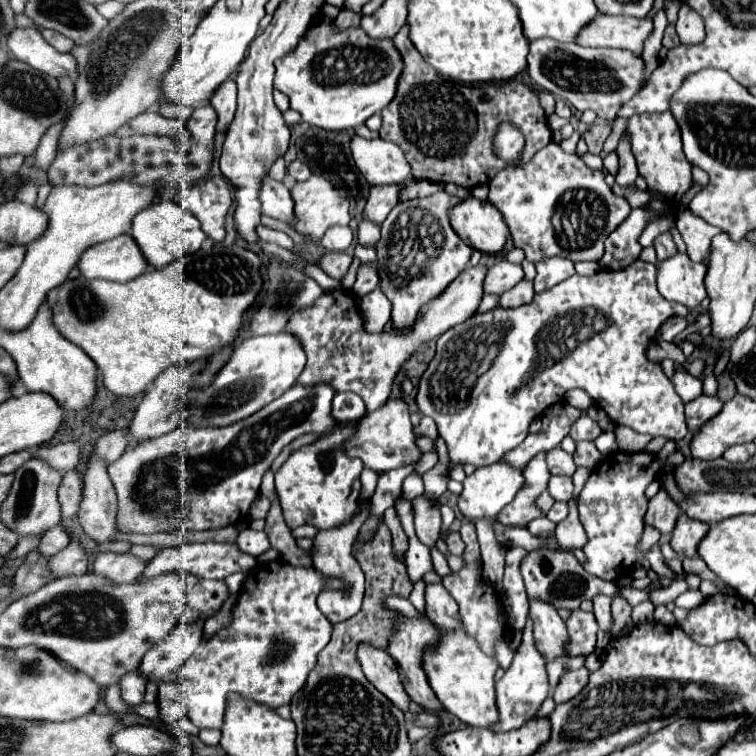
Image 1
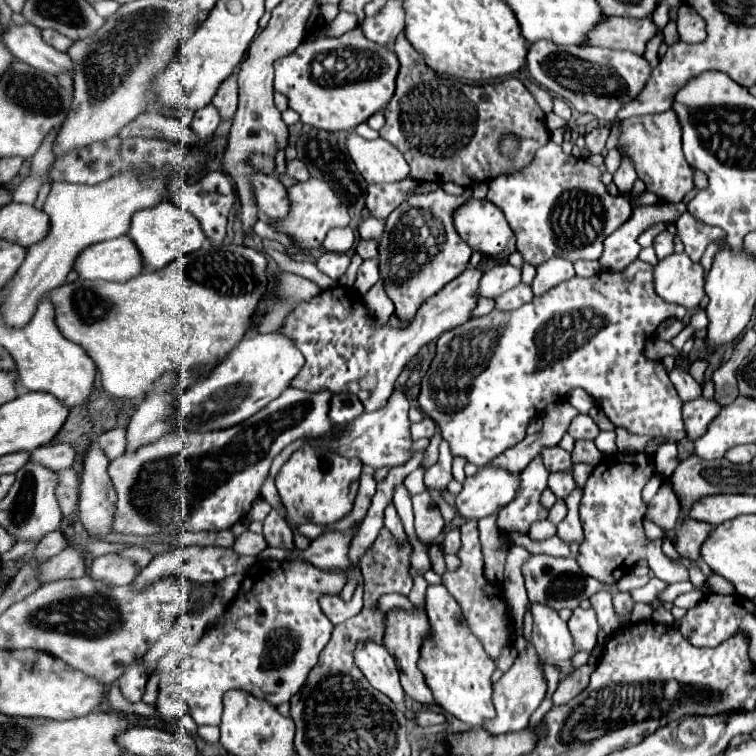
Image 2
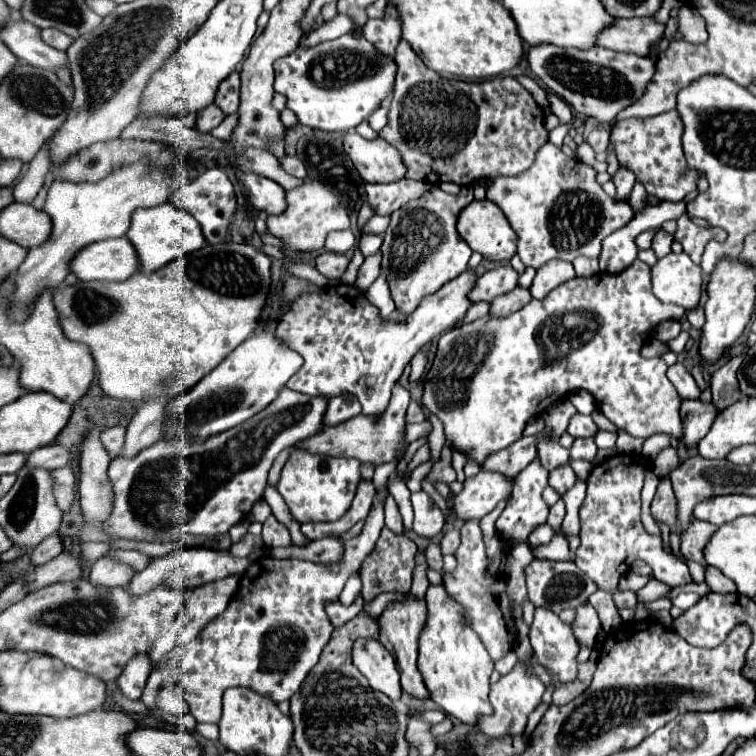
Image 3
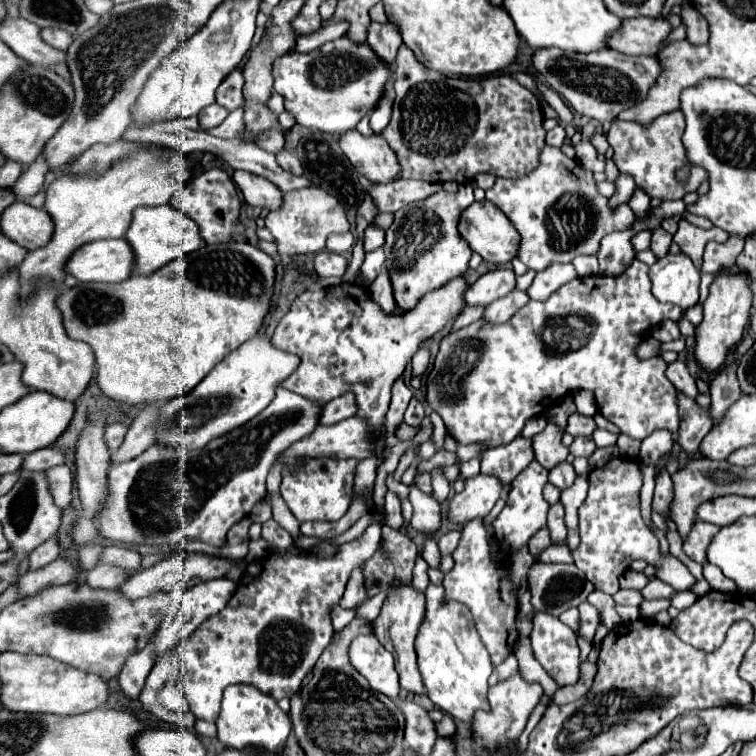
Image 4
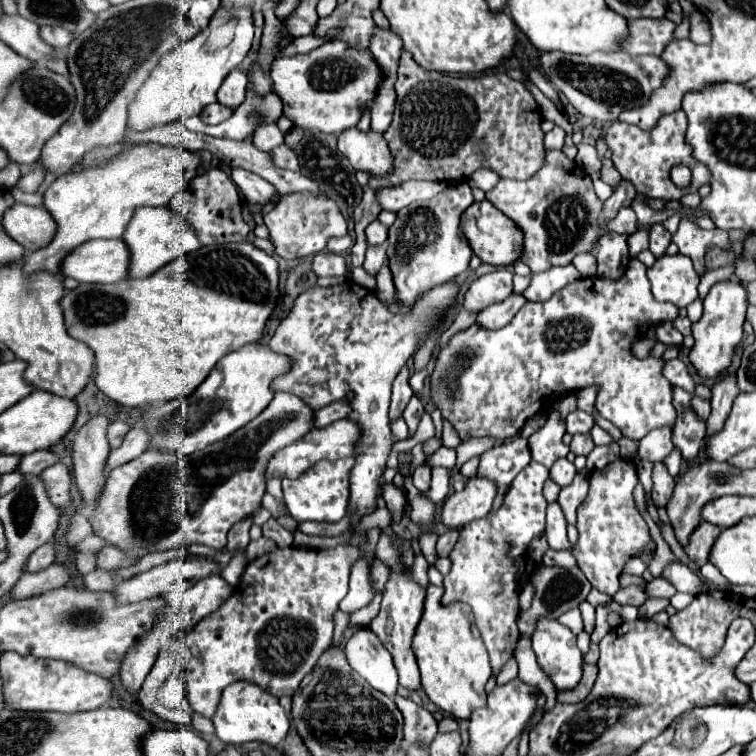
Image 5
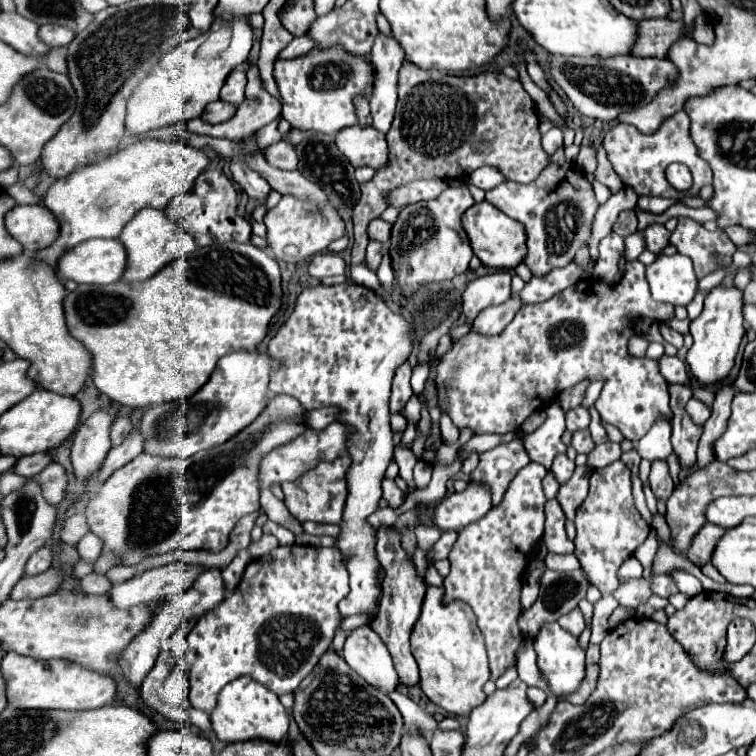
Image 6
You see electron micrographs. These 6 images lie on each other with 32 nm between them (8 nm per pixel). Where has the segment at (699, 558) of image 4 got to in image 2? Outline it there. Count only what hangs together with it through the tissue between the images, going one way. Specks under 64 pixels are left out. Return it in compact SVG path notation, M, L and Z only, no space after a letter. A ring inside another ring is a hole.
M682 520L680 526L676 528L676 536L674 536L674 548L680 556L690 558L690 560L698 560L700 558L700 546L706 540L706 536L710 534L712 524L704 524L698 520Z

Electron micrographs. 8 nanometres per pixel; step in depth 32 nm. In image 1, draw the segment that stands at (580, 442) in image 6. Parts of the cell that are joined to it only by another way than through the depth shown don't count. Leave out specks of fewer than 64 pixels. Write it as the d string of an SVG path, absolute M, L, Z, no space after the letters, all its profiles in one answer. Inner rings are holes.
M580 442L574 452L574 460L576 460L576 466L584 466L588 470L594 470L600 464L602 454L596 450L594 442Z

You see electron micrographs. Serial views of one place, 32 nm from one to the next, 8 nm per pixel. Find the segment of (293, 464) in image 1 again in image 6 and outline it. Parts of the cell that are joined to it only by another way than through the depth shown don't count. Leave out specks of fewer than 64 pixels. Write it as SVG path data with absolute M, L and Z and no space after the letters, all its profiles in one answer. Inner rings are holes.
M338 458L334 462L320 462L316 468L308 470L298 480L284 482L282 492L290 514L300 522L312 520L324 524L340 524L344 514L344 500L348 498L348 488L346 488L348 464L352 464L352 460L348 458Z

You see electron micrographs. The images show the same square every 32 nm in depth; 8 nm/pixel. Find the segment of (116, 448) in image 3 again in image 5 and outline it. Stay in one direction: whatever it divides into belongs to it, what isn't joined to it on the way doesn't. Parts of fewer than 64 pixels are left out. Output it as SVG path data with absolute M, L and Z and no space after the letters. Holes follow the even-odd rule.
M112 422L108 426L108 442L110 442L110 448L118 448L126 436L126 432L130 430L130 426L126 422Z

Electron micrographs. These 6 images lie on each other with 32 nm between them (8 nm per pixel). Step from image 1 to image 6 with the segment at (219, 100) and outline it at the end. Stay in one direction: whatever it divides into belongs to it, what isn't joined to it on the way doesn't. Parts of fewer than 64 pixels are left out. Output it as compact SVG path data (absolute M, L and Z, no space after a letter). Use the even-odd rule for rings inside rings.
M232 70L232 76L224 82L224 88L220 90L220 100L240 104L244 102L244 88L246 88L246 72L244 70Z

